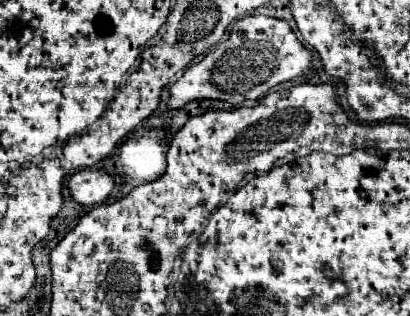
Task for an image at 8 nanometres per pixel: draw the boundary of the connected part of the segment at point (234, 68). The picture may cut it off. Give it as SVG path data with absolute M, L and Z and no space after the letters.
M244 16L232 24L230 36L220 42L196 66L186 68L180 80L170 86L168 108L178 110L194 100L222 100L232 106L252 106L270 88L304 74L310 68L310 50L302 46L284 20L270 16Z

